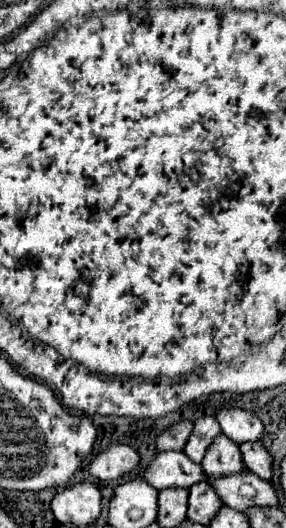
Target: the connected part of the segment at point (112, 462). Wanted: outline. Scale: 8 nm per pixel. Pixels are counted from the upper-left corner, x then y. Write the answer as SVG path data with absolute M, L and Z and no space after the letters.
M112 442L106 450L92 458L88 472L98 480L114 480L128 474L138 464L138 452L126 444Z

